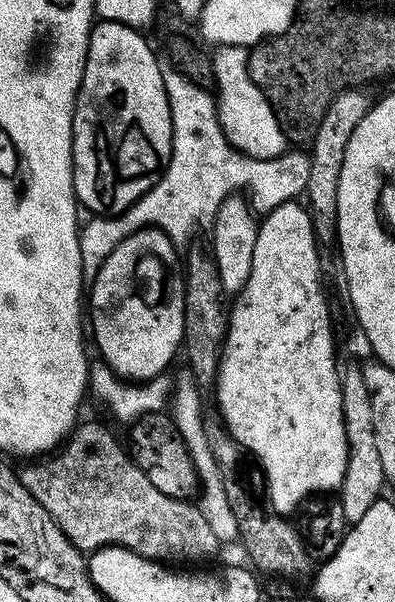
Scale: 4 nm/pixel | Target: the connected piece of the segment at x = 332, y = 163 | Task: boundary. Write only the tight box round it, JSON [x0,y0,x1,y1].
[304,87,376,249]

